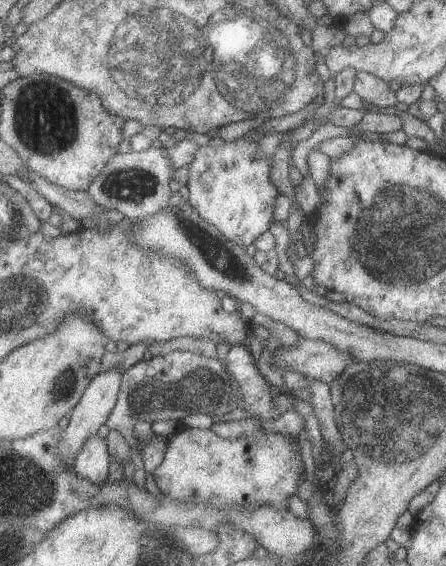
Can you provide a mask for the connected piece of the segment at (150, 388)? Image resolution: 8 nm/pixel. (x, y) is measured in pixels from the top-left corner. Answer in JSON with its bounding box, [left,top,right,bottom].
[107,351,237,488]

